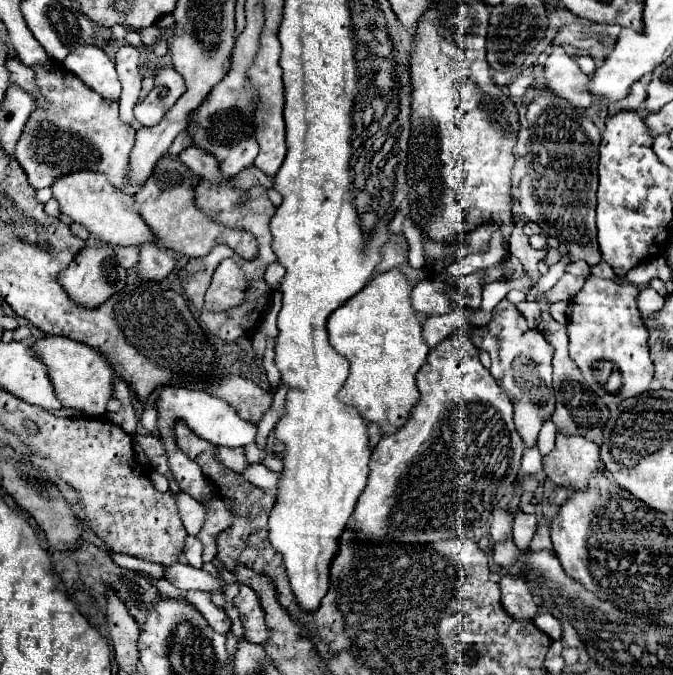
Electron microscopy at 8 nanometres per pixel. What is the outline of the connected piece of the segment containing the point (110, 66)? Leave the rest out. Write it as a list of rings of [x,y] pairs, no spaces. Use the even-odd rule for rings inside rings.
[[[78,46],[74,54],[66,56],[64,68],[78,76],[88,88],[98,92],[102,98],[120,98],[120,80],[114,70],[114,62],[96,46]]]

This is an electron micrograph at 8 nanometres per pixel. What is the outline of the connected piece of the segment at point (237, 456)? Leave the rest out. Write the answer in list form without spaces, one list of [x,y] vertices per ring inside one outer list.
[[[218,448],[218,458],[230,470],[244,472],[250,466],[246,460],[246,454],[244,454],[244,448]]]

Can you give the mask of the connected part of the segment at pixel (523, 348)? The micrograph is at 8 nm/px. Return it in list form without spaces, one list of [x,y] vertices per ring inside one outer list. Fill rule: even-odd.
[[[500,302],[492,312],[492,322],[476,330],[476,346],[492,358],[490,374],[514,402],[514,424],[526,448],[534,448],[542,424],[554,414],[552,388],[552,352],[554,348],[538,330],[530,330],[524,316],[514,304]]]

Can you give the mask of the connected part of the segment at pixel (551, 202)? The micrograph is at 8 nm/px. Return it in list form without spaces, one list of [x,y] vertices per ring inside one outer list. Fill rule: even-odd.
[[[552,94],[540,96],[528,104],[528,142],[526,142],[526,174],[518,186],[518,206],[522,216],[528,222],[538,224],[546,236],[554,236],[560,244],[564,244],[570,252],[570,260],[584,260],[590,266],[600,262],[600,250],[596,242],[596,188],[598,188],[598,144],[602,140],[600,130],[592,120],[588,120],[578,108],[568,104],[562,98],[554,98]]]

